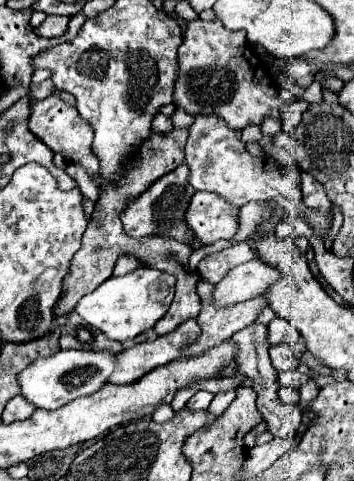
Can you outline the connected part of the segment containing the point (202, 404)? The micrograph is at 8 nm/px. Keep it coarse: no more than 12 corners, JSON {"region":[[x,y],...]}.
{"region":[[200,390],[188,400],[190,412],[206,410],[214,394]]}

